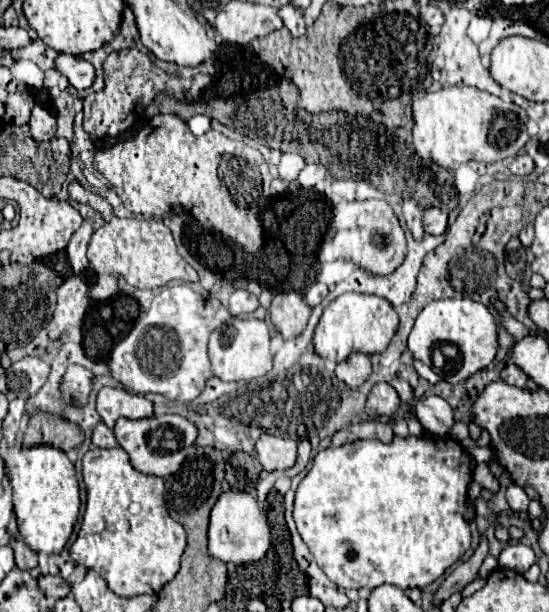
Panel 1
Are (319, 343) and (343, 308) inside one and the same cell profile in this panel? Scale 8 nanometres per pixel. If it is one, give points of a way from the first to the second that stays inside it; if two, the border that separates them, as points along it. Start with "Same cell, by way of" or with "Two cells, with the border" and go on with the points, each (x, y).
Same cell, by way of (334, 327)

